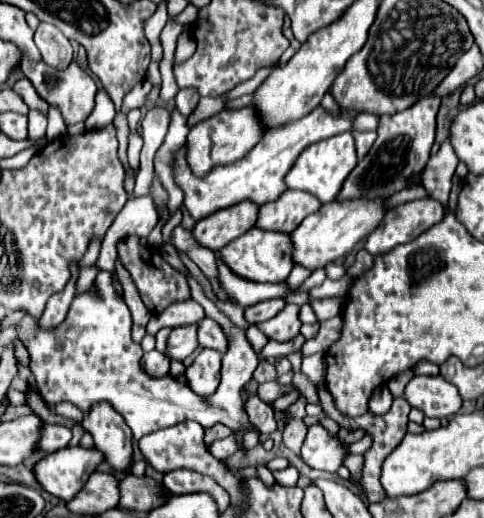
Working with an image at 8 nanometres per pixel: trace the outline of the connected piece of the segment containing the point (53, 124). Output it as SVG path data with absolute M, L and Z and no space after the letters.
M52 106L49 107L48 112L48 126L46 136L49 141L63 136L67 133L67 126L65 125L60 111Z

